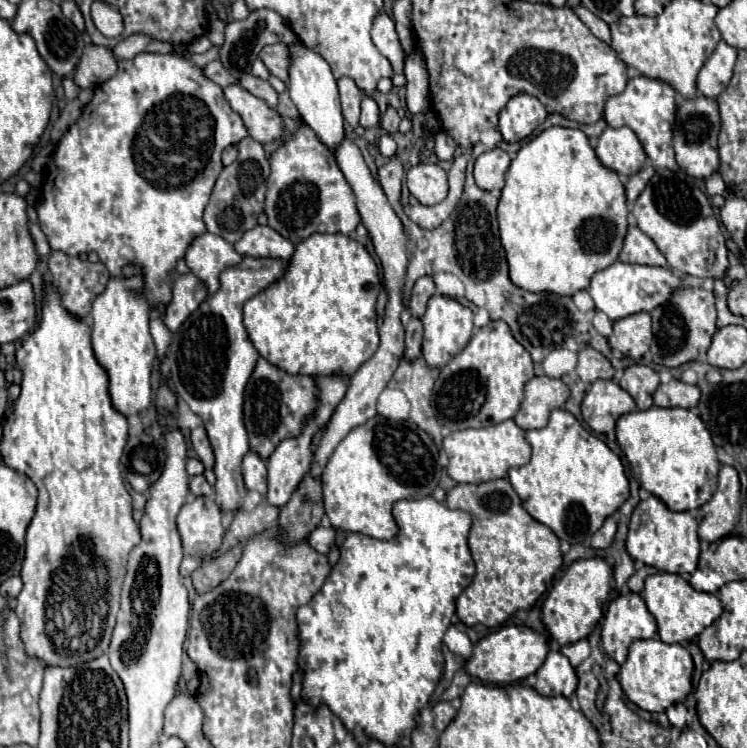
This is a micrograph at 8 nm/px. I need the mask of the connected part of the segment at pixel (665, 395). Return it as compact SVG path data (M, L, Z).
M671 380L655 390L653 402L655 406L663 406L663 408L671 408L671 406L693 408L699 402L699 394L701 394L699 386L685 384L681 380Z

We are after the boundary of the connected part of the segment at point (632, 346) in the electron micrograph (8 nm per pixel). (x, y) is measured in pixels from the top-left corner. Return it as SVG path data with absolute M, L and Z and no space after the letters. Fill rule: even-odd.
M639 312L627 318L615 320L613 334L609 336L611 348L623 352L633 360L639 360L649 350L651 340L653 340L653 334L651 334L649 312Z

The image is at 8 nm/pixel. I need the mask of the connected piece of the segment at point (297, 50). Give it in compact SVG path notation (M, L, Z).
M297 42L295 46L289 46L289 50L291 50L291 56L293 56L293 64L289 68L291 100L297 106L297 110L301 114L301 120L315 132L315 136L331 152L335 152L339 148L339 144L343 142L343 138L345 138L345 130L343 130L345 118L341 114L337 82L331 74L331 68L327 66L327 62L323 62L323 56L309 50L303 42Z

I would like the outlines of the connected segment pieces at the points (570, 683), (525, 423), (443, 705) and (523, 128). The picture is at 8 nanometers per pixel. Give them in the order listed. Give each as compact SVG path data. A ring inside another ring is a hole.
M551 650L537 670L537 684L535 690L543 696L565 696L569 698L577 688L577 674L569 660L559 652Z
M535 376L525 384L525 400L521 404L515 422L523 430L545 428L549 414L561 408L569 398L567 384L549 376Z
M437 702L437 704L433 706L433 712L435 712L435 728L437 728L439 732L443 732L445 726L447 726L447 724L455 718L455 714L457 714L457 710L453 708L451 702Z
M529 94L513 96L499 114L499 132L505 142L521 142L547 118L545 106Z

